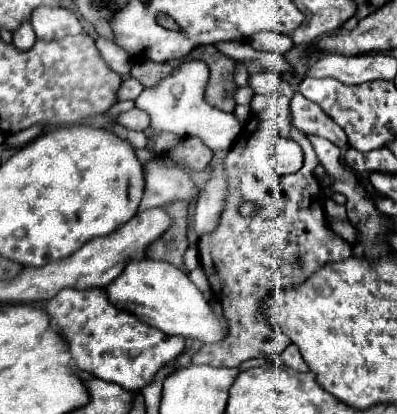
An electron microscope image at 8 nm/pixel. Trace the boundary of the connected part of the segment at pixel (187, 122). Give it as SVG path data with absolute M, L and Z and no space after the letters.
M186 61L172 75L168 75L164 81L160 81L156 87L144 89L140 93L140 97L136 99L136 107L148 113L152 129L156 133L168 131L168 133L176 133L180 137L196 135L204 141L204 145L208 149L228 151L240 133L240 121L234 117L234 113L222 113L220 109L210 107L204 101L206 81L208 81L206 65L202 61Z

